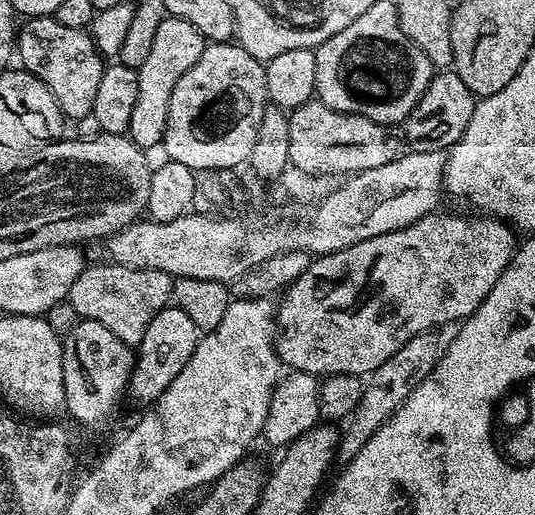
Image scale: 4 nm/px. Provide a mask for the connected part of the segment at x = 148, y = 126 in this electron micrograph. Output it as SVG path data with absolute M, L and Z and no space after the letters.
M168 16L158 26L154 43L146 62L138 69L138 99L134 101L134 111L130 114L130 126L126 133L128 139L138 147L151 150L159 145L166 130L166 114L170 114L170 94L174 94L174 86L178 86L178 78L198 62L205 46L205 38L190 22L177 16Z

